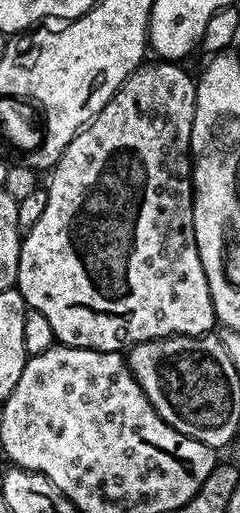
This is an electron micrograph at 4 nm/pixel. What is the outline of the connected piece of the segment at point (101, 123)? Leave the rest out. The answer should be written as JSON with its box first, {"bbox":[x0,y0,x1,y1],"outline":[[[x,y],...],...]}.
{"bbox":[17,60,217,352],"outline":[[[154,60],[154,61],[155,61],[155,62],[151,62],[151,63],[149,63],[149,62],[150,62],[150,61],[148,61],[148,62],[147,62],[147,63],[146,63],[146,64],[141,64],[141,65],[140,65],[140,66],[139,66],[139,67],[137,67],[137,68],[136,68],[136,69],[135,69],[135,70],[134,70],[134,72],[133,72],[133,73],[132,73],[132,74],[131,74],[131,75],[129,75],[129,76],[128,76],[128,78],[127,78],[127,79],[126,79],[126,80],[125,80],[125,81],[124,81],[124,82],[123,82],[123,84],[122,84],[122,86],[120,86],[120,88],[119,88],[119,90],[118,90],[118,91],[117,91],[117,93],[116,93],[116,94],[114,94],[114,95],[113,95],[113,97],[112,97],[112,98],[111,98],[111,99],[110,99],[110,100],[109,100],[109,104],[105,104],[105,108],[101,108],[101,112],[100,112],[100,113],[99,113],[99,115],[98,115],[98,116],[97,116],[97,117],[96,117],[96,118],[93,118],[93,119],[91,119],[91,121],[90,121],[90,122],[88,122],[88,123],[87,123],[87,125],[86,125],[86,126],[84,126],[84,127],[83,127],[83,129],[82,129],[82,130],[80,130],[80,132],[79,132],[79,135],[77,135],[77,136],[76,136],[76,137],[75,137],[75,139],[74,139],[74,140],[73,140],[73,141],[71,141],[71,143],[70,143],[70,144],[69,144],[69,145],[67,145],[67,147],[66,147],[66,148],[65,148],[65,152],[64,152],[64,153],[63,153],[63,154],[62,154],[62,156],[60,156],[60,158],[59,158],[59,161],[58,161],[58,162],[56,162],[56,163],[54,163],[54,166],[53,166],[53,169],[52,169],[52,170],[55,170],[55,171],[53,171],[53,172],[52,172],[52,174],[51,174],[51,183],[49,183],[49,184],[47,184],[47,183],[46,183],[46,186],[45,186],[45,189],[46,189],[46,191],[47,191],[47,203],[46,203],[46,204],[45,204],[45,212],[41,212],[41,220],[37,220],[37,224],[33,224],[33,228],[32,228],[32,229],[31,229],[31,230],[28,230],[28,231],[26,231],[26,233],[24,233],[24,234],[23,234],[23,235],[22,235],[22,238],[21,238],[21,241],[20,241],[20,244],[19,244],[19,277],[18,277],[18,279],[17,279],[17,289],[18,289],[18,290],[19,290],[19,291],[20,291],[20,292],[21,292],[21,296],[22,296],[22,297],[23,297],[23,299],[25,299],[25,300],[26,300],[26,302],[27,302],[27,305],[28,305],[28,307],[30,307],[30,309],[32,309],[32,310],[36,310],[36,311],[37,311],[37,312],[41,312],[41,316],[45,316],[45,320],[49,320],[49,325],[51,325],[51,327],[53,327],[53,332],[54,332],[54,333],[55,333],[55,337],[56,337],[56,339],[58,339],[58,341],[59,341],[59,342],[60,342],[60,343],[62,343],[62,345],[65,345],[65,346],[76,346],[76,347],[77,347],[77,348],[85,348],[85,349],[86,349],[86,350],[114,350],[114,351],[116,351],[116,352],[123,352],[123,351],[126,351],[126,350],[127,350],[127,349],[128,349],[128,347],[130,347],[130,346],[131,346],[131,345],[132,345],[132,344],[134,344],[134,343],[137,343],[137,342],[148,342],[148,341],[149,341],[149,340],[153,340],[153,339],[154,339],[154,338],[173,338],[173,337],[175,337],[175,336],[193,336],[193,337],[194,337],[194,338],[196,338],[196,336],[197,336],[197,335],[198,335],[198,334],[209,334],[209,333],[212,333],[212,331],[214,331],[214,330],[215,330],[215,329],[216,329],[216,326],[217,326],[217,319],[216,319],[216,317],[215,317],[215,309],[214,309],[214,308],[213,308],[213,300],[212,300],[212,299],[211,299],[211,297],[210,297],[210,296],[209,296],[209,280],[208,280],[208,279],[207,279],[207,277],[206,277],[206,276],[205,276],[205,268],[204,268],[204,267],[203,267],[203,265],[202,265],[202,264],[201,264],[201,256],[200,256],[200,255],[199,255],[199,253],[198,253],[198,252],[197,252],[197,240],[196,240],[196,239],[195,239],[195,229],[194,229],[194,228],[193,228],[193,204],[192,204],[192,203],[191,203],[191,200],[192,200],[192,197],[193,197],[193,183],[192,183],[192,180],[191,180],[191,172],[192,172],[192,169],[193,169],[193,155],[192,155],[192,152],[191,152],[191,133],[192,133],[192,132],[193,132],[193,116],[194,116],[194,115],[195,115],[195,83],[196,83],[196,79],[195,79],[195,78],[194,78],[194,77],[192,77],[192,78],[190,78],[190,76],[189,76],[189,75],[187,75],[187,74],[186,74],[186,72],[185,72],[185,71],[183,71],[183,70],[182,70],[182,68],[181,68],[181,67],[179,67],[179,66],[182,66],[182,65],[179,65],[179,64],[176,64],[176,63],[175,63],[175,62],[174,62],[174,61],[171,61],[171,60]]]}

